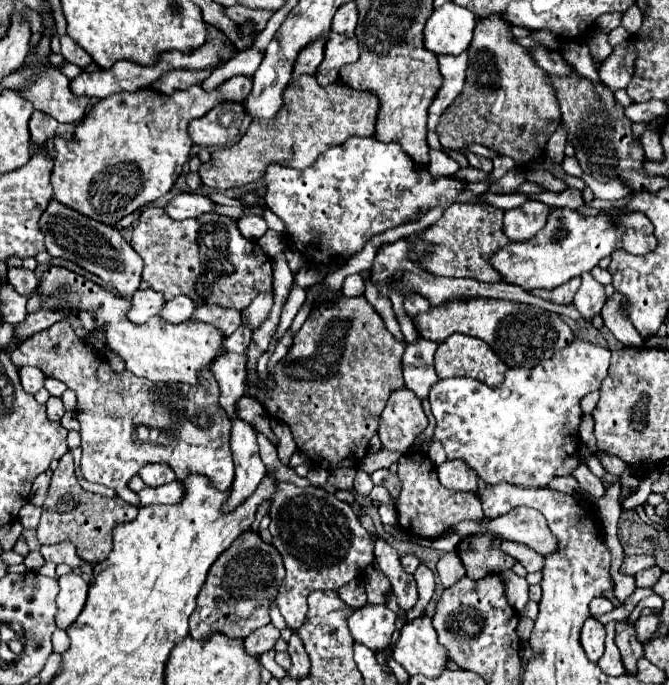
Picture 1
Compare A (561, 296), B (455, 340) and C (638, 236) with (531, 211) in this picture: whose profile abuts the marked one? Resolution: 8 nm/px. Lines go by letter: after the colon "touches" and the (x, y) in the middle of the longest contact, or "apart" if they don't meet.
A: apart
B: apart
C: touches (537, 233)

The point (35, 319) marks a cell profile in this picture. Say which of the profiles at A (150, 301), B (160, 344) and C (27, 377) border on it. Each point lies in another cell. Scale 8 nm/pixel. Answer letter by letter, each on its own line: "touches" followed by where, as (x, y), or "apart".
A: apart
B: touches (55, 311)
C: apart

